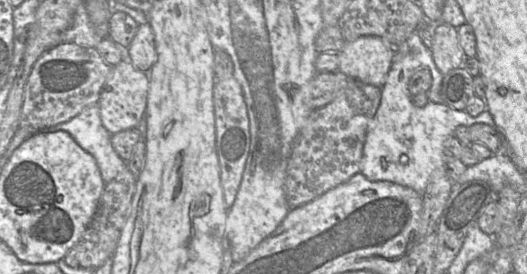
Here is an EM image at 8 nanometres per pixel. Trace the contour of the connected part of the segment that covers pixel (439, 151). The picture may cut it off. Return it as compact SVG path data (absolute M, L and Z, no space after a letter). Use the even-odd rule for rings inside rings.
M415 31L405 42L394 48L395 56L381 88L381 102L367 130L359 172L369 181L393 182L410 187L423 196L433 172L445 168L449 156L445 142L458 126L471 127L484 123L496 131L497 126L488 110L472 117L465 110L456 110L444 103L441 88L445 75L437 68L432 50L426 47ZM426 68L432 75L432 85L427 93L429 102L423 107L416 107L412 103L408 83L414 73Z

